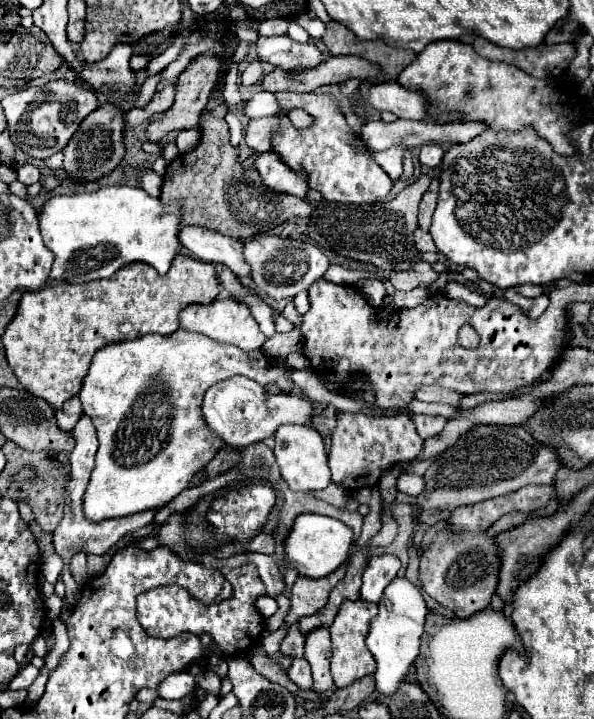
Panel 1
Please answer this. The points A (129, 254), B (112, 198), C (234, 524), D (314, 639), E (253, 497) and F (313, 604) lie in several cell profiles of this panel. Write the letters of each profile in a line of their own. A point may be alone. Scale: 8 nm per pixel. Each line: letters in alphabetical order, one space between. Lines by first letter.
A B
C E
D
F

